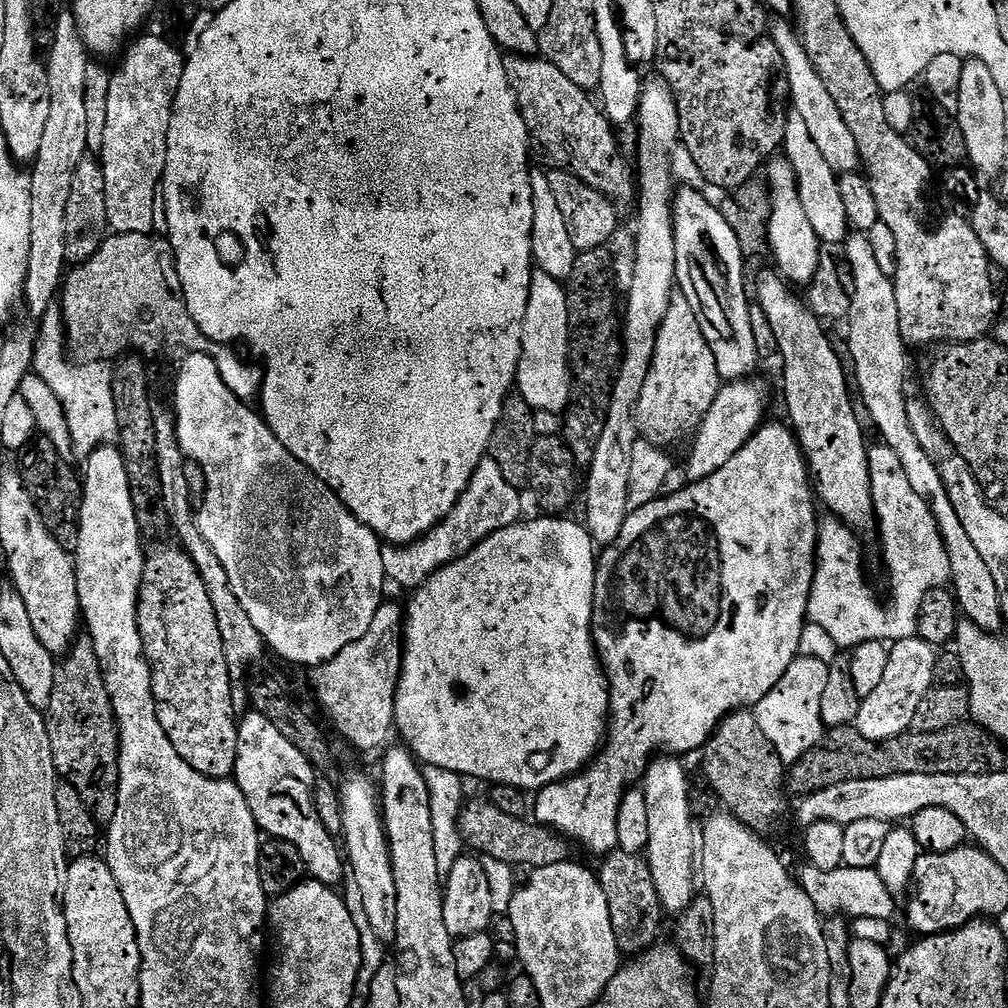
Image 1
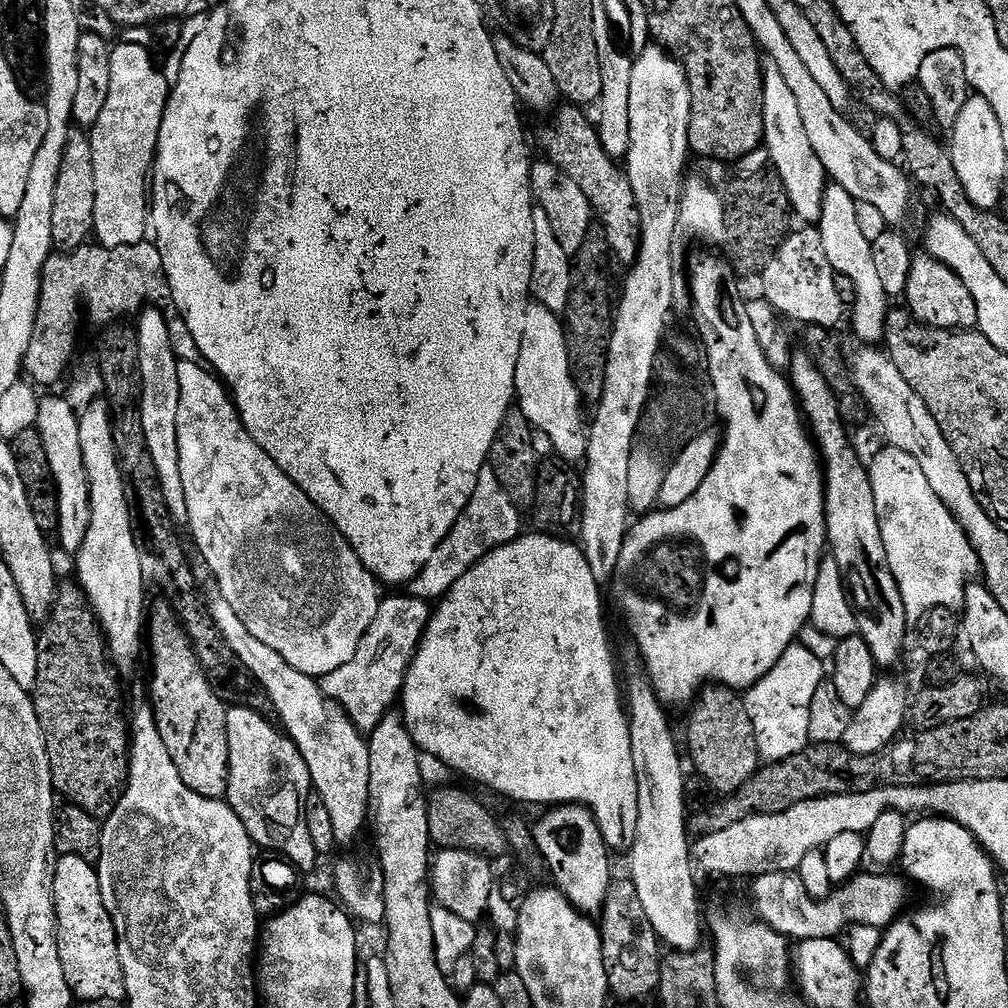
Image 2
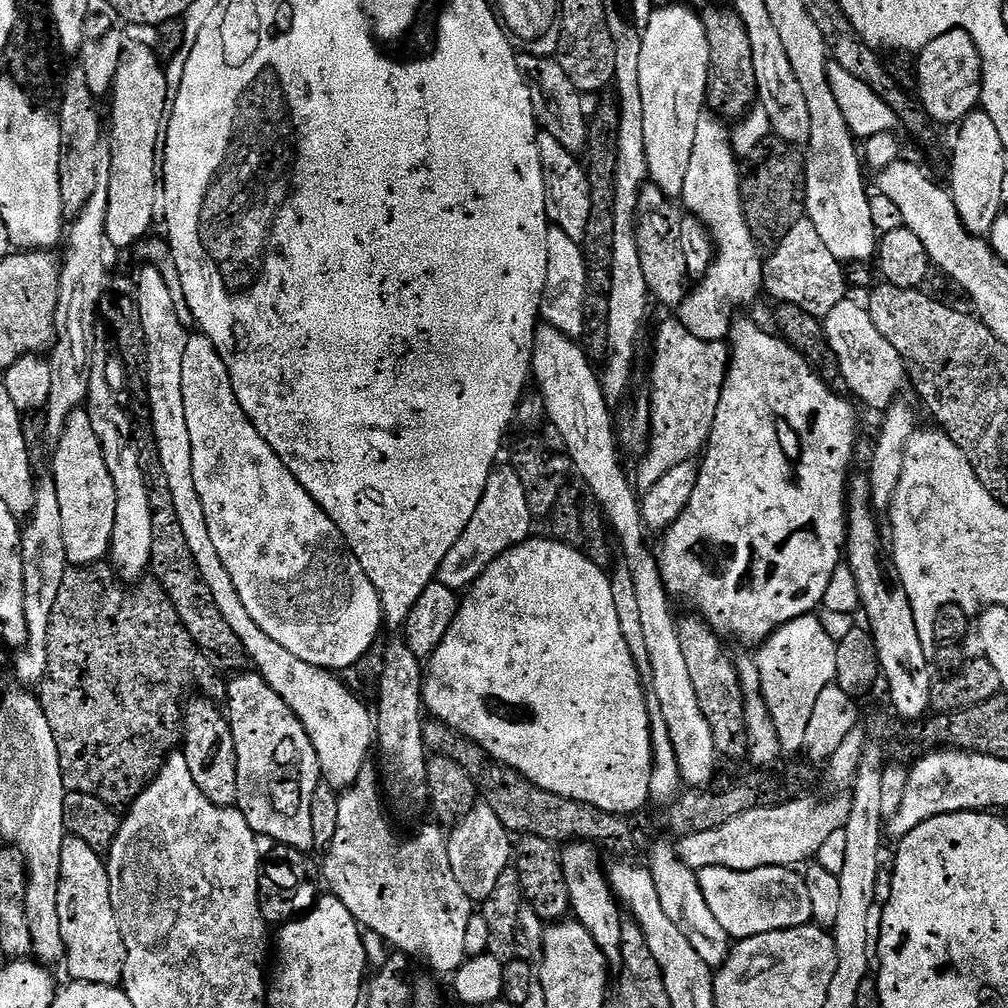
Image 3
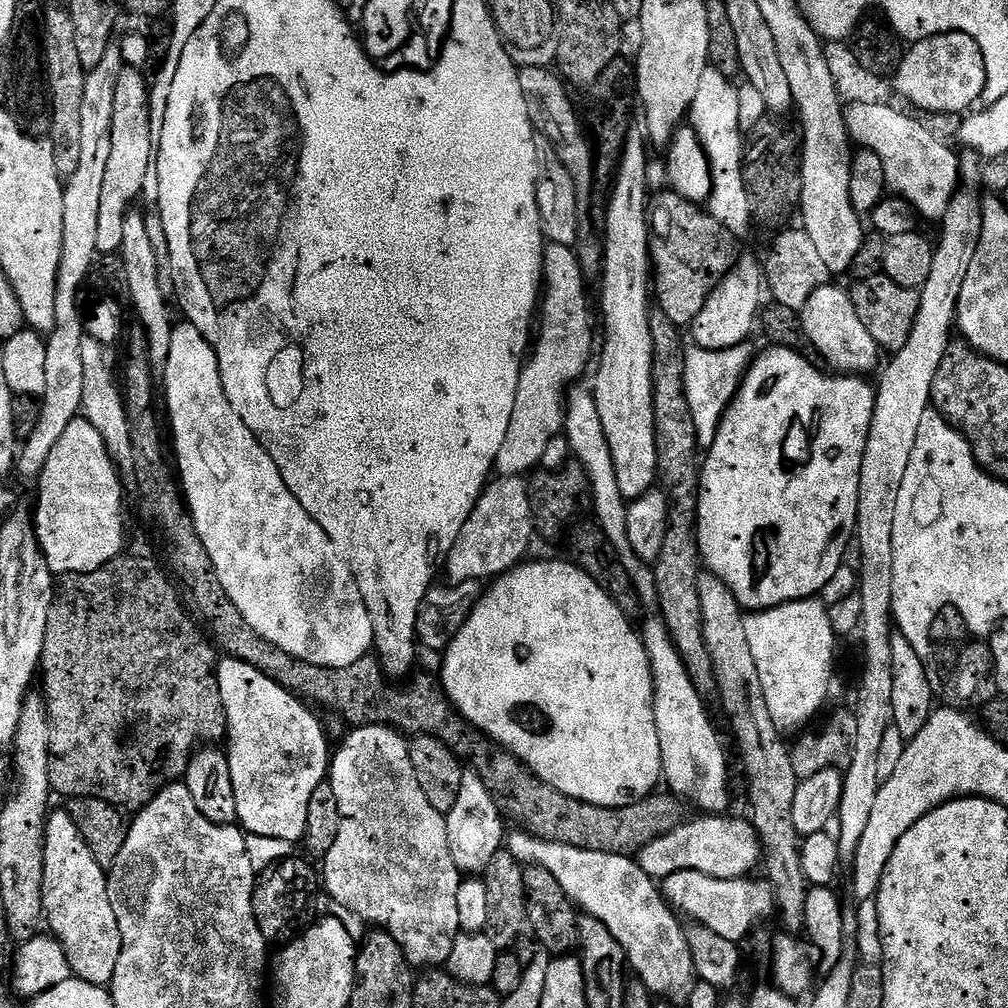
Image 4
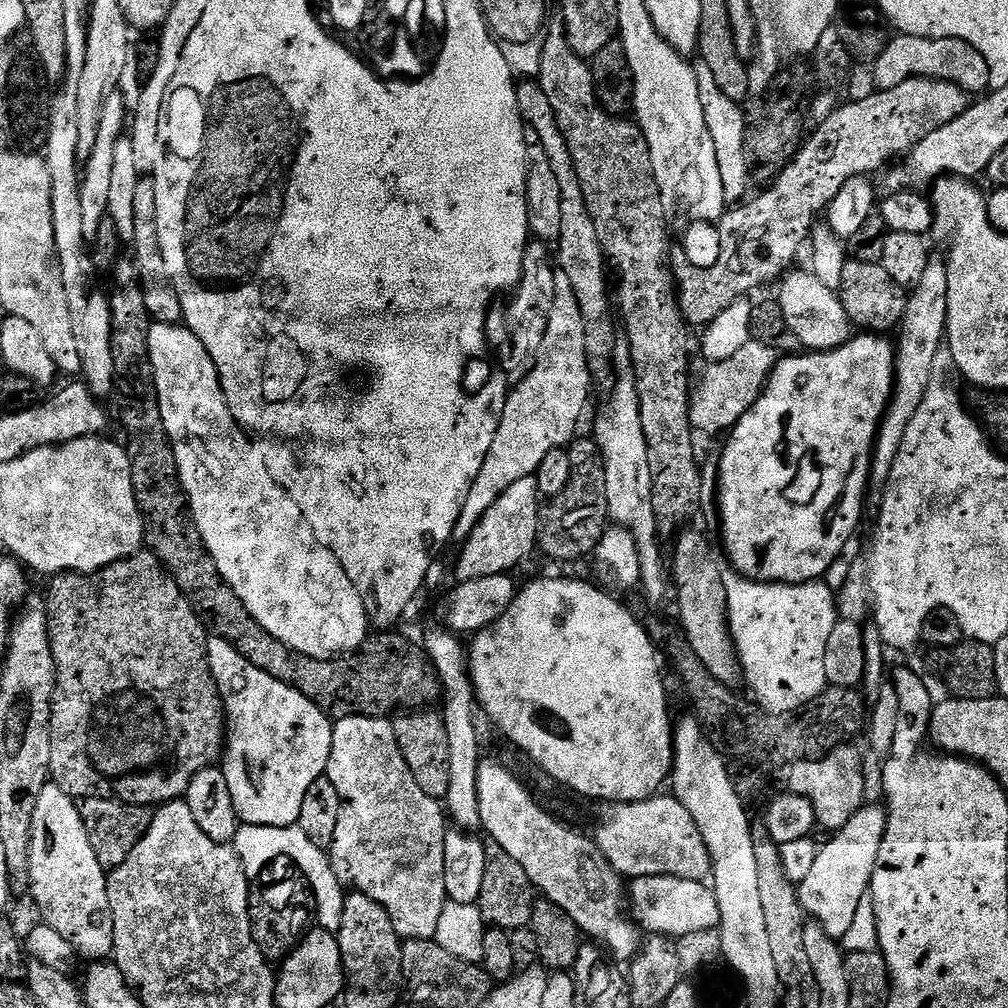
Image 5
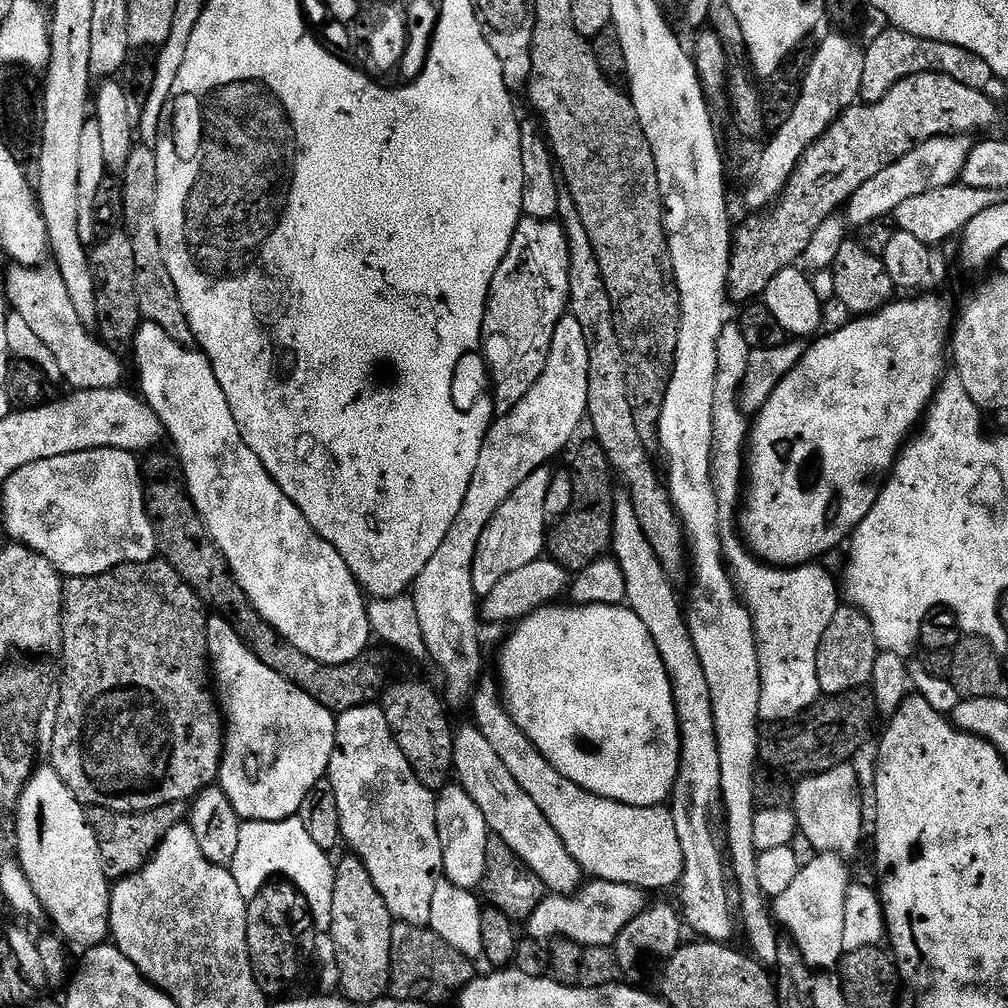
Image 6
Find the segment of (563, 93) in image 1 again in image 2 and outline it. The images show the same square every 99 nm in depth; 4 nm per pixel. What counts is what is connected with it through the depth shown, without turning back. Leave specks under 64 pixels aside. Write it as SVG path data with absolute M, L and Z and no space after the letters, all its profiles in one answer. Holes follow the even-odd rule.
M561 107L555 113L556 121L544 132L544 148L549 157L561 168L577 177L591 193L595 215L604 223L603 233L607 236L613 253L625 256L628 262L635 261L640 240L640 209L637 194L630 182L627 171L612 161L613 153L603 148L597 132L597 125L583 116L581 109ZM564 108L564 109L563 109ZM561 111L561 112L560 112ZM580 111L580 112L579 112ZM560 112L560 113L559 113Z

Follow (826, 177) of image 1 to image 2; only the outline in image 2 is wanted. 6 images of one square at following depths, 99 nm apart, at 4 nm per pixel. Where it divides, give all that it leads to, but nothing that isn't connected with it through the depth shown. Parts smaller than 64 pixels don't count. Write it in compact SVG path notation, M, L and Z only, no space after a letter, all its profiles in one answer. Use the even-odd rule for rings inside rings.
M784 62L777 67L768 66L763 69L764 114L770 119L768 146L773 151L772 162L775 171L782 178L788 191L793 213L797 217L800 215L804 222L816 222L824 210L826 173L822 159L811 145L810 134L807 132L798 99L787 83L787 65L788 62Z

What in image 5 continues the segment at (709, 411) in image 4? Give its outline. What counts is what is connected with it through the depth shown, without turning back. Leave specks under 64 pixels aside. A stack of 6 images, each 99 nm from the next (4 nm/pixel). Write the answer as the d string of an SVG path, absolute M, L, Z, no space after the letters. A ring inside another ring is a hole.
M751 338L732 358L726 361L709 363L706 366L706 372L702 376L702 382L698 392L698 402L696 401L697 419L699 421L701 419L704 423L708 424L712 430L717 429L720 432L724 430L725 432L731 431L737 422L745 416L746 410L748 410L764 392L768 379L780 359L780 354L776 352L775 348L775 345L767 341Z

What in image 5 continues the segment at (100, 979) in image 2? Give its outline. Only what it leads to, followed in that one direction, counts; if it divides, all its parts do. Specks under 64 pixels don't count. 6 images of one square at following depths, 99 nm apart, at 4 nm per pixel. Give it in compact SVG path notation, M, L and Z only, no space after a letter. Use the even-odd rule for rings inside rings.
M51 782L36 804L32 839L35 842L28 851L28 876L36 904L44 915L43 923L62 934L74 952L84 955L88 962L107 961L115 942L106 869L98 862L90 838L86 838L77 801Z

